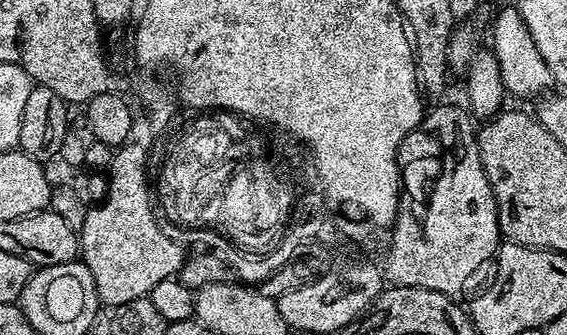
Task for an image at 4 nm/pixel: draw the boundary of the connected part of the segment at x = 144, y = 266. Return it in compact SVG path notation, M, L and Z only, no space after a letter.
M124 143L114 150L109 166L111 178L107 181L107 198L96 209L88 208L85 223L77 230L81 261L92 273L100 302L104 306L111 305L110 307L136 301L138 297L147 297L153 291L153 287L157 287L157 283L175 277L182 270L185 260L182 247L171 241L170 235L159 226L160 218L157 213L155 218L155 213L151 210L153 189L149 181L147 185L146 169L148 146L131 144Z

